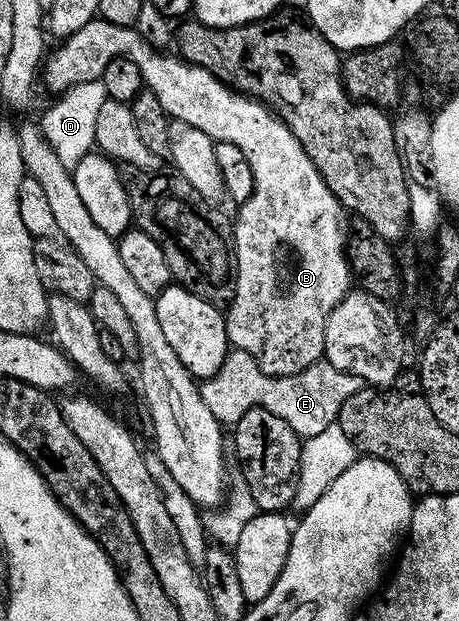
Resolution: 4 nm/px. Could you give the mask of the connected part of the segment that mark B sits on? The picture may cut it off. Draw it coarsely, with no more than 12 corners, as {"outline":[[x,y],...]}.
{"outline":[[96,17],[45,56],[63,93],[125,57],[171,120],[231,143],[229,346],[319,362],[352,290],[342,204],[288,125]]}

